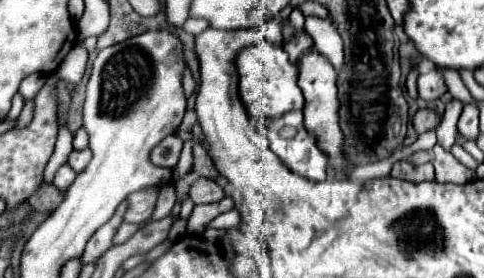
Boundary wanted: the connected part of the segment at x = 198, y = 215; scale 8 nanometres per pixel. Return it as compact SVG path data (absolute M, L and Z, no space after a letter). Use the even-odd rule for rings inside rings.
M224 197L222 201L208 203L208 205L194 205L192 215L188 217L188 231L194 235L202 235L202 231L214 217L218 217L220 213L226 213L230 209L234 209L234 201L230 197Z

